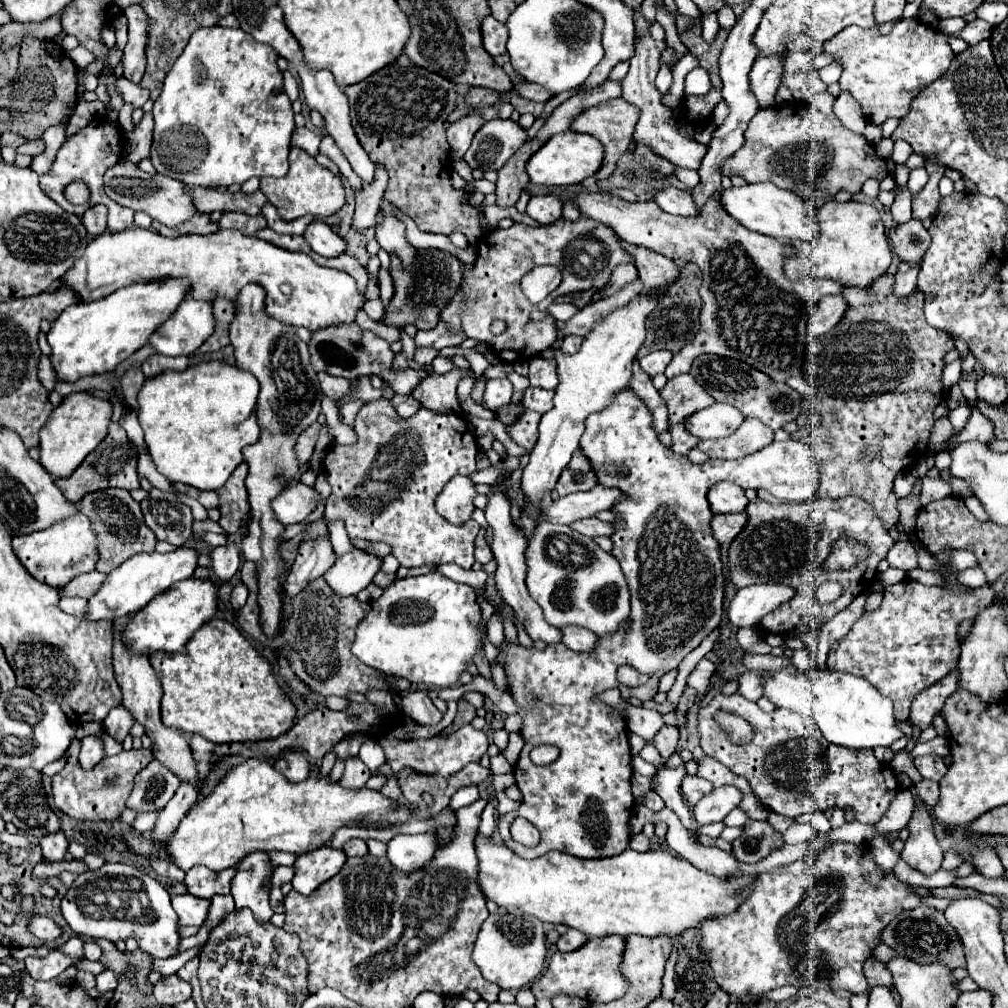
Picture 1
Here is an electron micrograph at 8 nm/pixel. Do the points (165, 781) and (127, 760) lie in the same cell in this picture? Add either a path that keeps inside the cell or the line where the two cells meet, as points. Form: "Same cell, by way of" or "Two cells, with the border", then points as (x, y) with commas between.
Two cells, with the border (126, 808), (126, 801), (133, 789), (134, 777), (141, 773), (142, 769), (145, 769), (153, 761), (153, 758)

